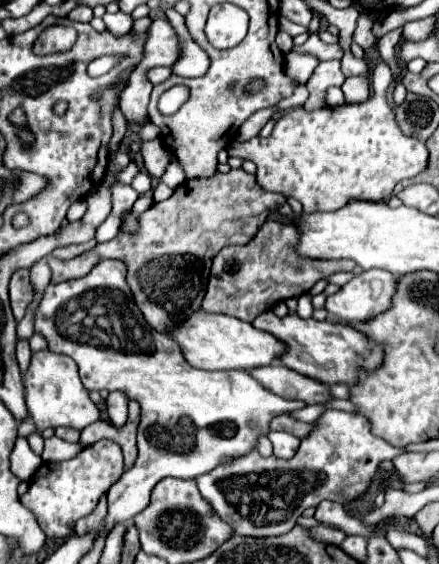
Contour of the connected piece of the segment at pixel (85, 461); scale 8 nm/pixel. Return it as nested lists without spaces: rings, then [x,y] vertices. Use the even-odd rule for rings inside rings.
[[[99,440],[91,446],[87,446],[77,458],[65,460],[65,462],[43,462],[35,476],[31,478],[27,494],[21,498],[21,504],[29,508],[45,536],[59,538],[59,536],[71,536],[75,522],[79,518],[89,516],[99,498],[109,492],[109,488],[119,480],[123,474],[123,454],[117,442],[113,440]]]

